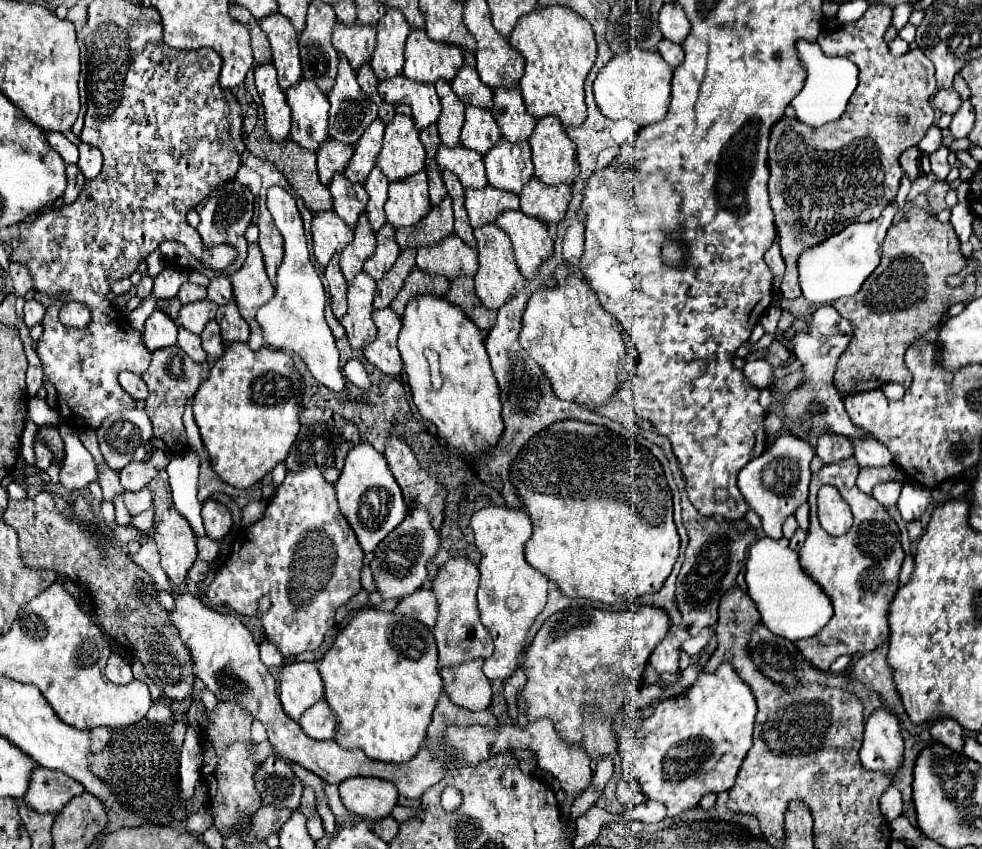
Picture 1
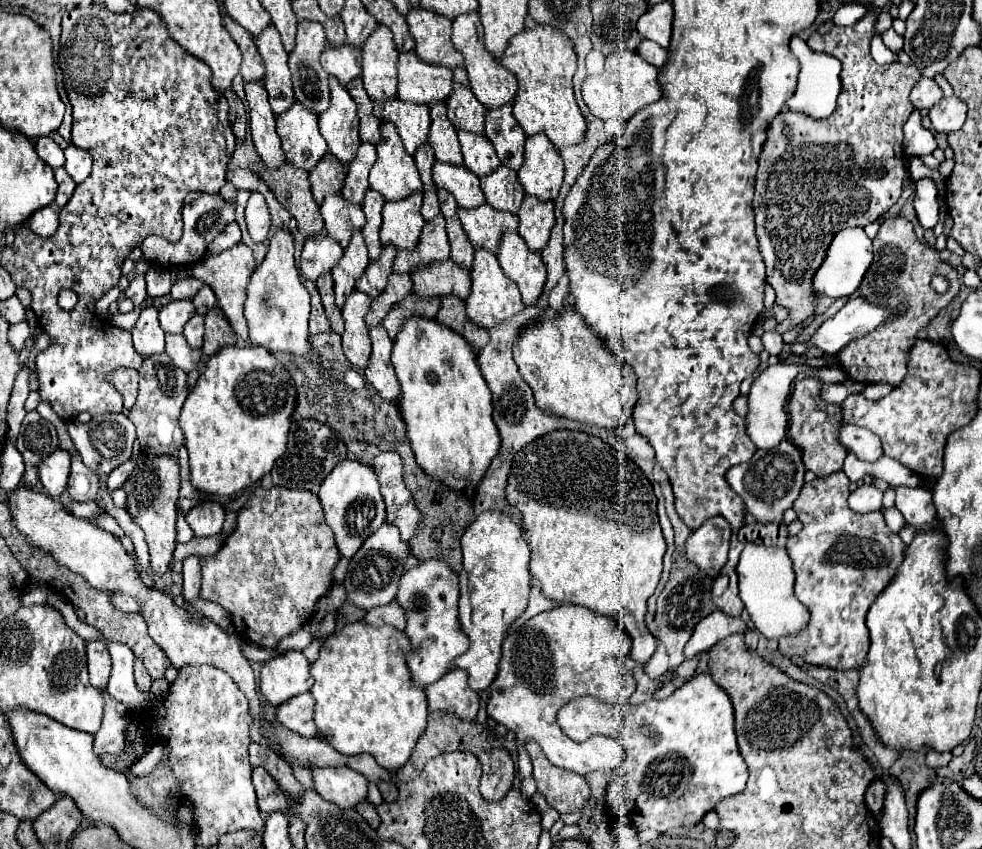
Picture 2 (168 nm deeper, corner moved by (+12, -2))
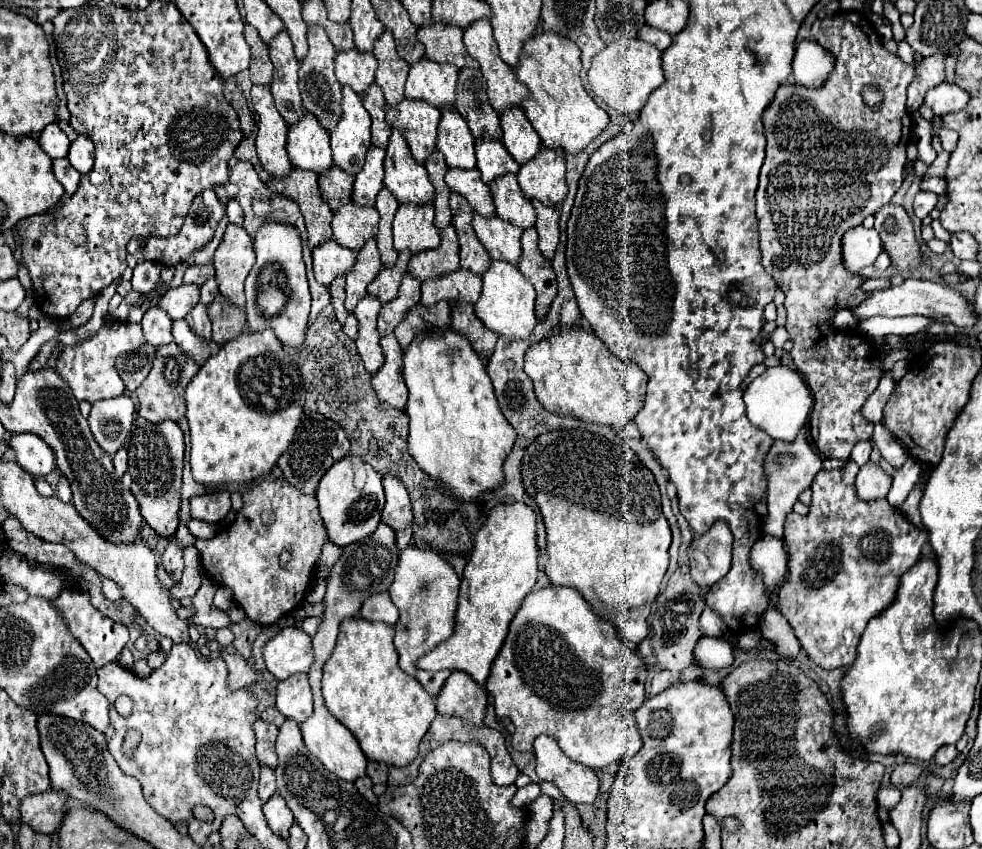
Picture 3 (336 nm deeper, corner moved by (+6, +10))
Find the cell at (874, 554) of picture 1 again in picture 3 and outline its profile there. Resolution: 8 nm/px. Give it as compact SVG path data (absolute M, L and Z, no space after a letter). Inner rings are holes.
M849 461L843 469L819 471L811 485L811 511L807 515L789 513L785 519L783 543L789 571L779 589L779 611L789 619L809 659L823 669L851 667L855 661L857 643L867 623L895 601L901 575L921 559L921 549L927 541L927 531L917 529L899 509L895 511L887 499L861 501L855 491L857 471L859 465L853 461Z

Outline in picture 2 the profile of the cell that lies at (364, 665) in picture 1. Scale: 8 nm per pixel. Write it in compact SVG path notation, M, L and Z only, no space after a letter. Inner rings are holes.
M355 621L345 625L341 631L335 631L323 643L319 657L311 663L311 677L315 679L311 695L315 697L315 725L321 731L323 739L343 755L361 755L367 753L387 771L399 771L415 747L415 739L427 727L427 697L409 675L407 653L411 649L409 637L391 627L373 627L365 621Z

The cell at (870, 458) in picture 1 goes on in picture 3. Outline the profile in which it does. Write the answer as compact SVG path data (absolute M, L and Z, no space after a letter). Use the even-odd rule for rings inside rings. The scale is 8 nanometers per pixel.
M859 441L859 443L855 445L853 453L851 453L851 461L855 461L855 463L857 463L859 467L861 467L863 463L867 463L867 461L869 461L869 455L871 455L871 449L873 449L871 441Z

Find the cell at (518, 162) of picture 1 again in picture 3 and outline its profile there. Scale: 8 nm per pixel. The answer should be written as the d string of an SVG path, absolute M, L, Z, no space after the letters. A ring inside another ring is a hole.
M505 175L497 179L491 185L491 195L495 201L497 217L521 227L529 229L535 225L535 209L531 201L523 199L523 193L519 191L519 183L515 175Z

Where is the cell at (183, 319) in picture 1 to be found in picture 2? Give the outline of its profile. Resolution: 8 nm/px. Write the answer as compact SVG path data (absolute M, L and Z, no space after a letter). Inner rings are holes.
M171 301L159 309L161 329L165 333L183 333L185 323L195 315L191 301Z

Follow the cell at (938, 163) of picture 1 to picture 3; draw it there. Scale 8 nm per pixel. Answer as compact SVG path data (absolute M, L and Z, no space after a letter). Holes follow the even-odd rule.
M919 191L917 197L915 197L915 203L913 203L913 213L917 219L925 219L933 209L935 209L935 203L937 203L937 195L935 193L925 193L925 191Z

